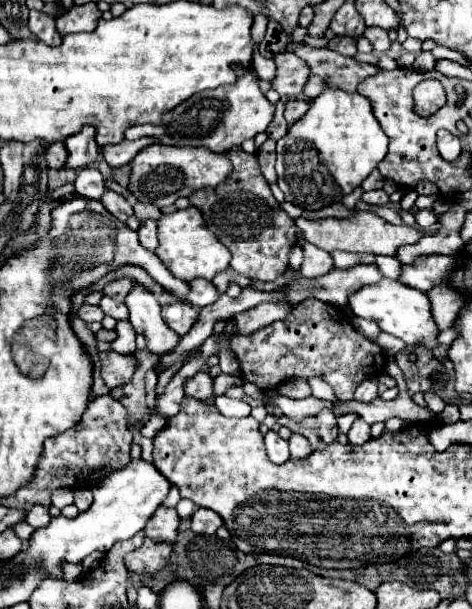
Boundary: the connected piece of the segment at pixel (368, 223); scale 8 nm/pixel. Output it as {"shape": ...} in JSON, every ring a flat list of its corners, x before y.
{"shape":[[355,212,351,218,319,218,319,220,307,220,297,218,295,226,303,232,305,240,327,250,347,250,347,252,371,252,371,254,395,254,395,250,403,244,415,244,423,236,423,230,411,228,411,226,393,226,379,218,373,212]]}

